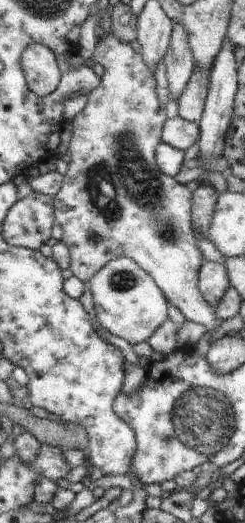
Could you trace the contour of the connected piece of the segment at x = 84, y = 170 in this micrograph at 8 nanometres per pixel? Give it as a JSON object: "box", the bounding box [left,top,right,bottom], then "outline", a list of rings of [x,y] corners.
{"box":[55,32,221,331],"outline":[[[113,32],[104,34],[104,37],[97,41],[94,47],[93,59],[99,63],[104,73],[101,76],[102,83],[98,89],[94,89],[90,95],[87,95],[88,101],[85,108],[78,113],[72,120],[73,134],[69,143],[69,152],[71,162],[68,164],[68,170],[65,173],[65,180],[60,193],[55,197],[55,215],[57,223],[63,230],[61,242],[69,249],[70,253],[70,269],[74,276],[78,277],[84,283],[89,282],[94,275],[98,273],[105,265],[108,265],[112,260],[118,258],[130,258],[136,261],[142,269],[150,272],[153,275],[154,283],[161,288],[162,295],[169,302],[169,305],[176,307],[186,320],[204,327],[204,331],[212,331],[214,327],[219,327],[221,321],[216,319],[213,308],[205,302],[204,296],[197,288],[197,272],[200,270],[202,262],[202,254],[193,236],[192,205],[190,205],[191,193],[187,190],[184,184],[180,184],[174,178],[162,173],[158,169],[154,150],[157,149],[158,142],[161,141],[161,126],[164,121],[164,107],[160,107],[160,102],[156,101],[154,95],[154,73],[153,69],[148,66],[141,52],[136,53],[131,45],[118,39]]]}

